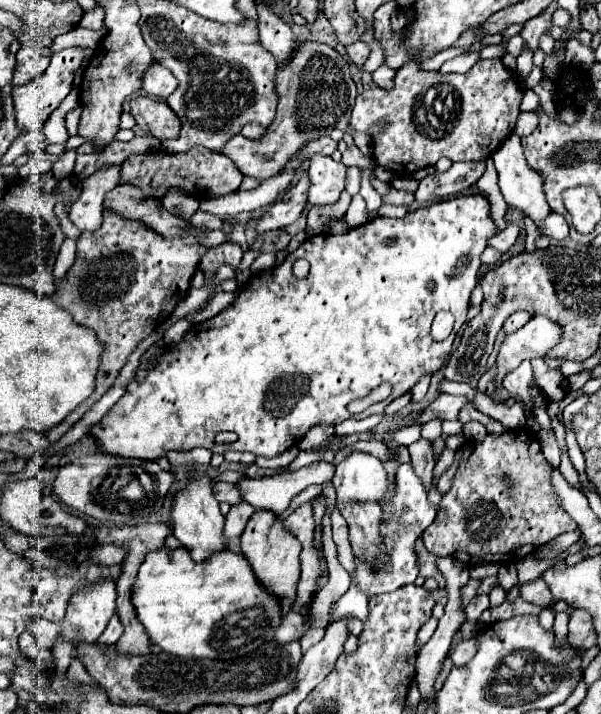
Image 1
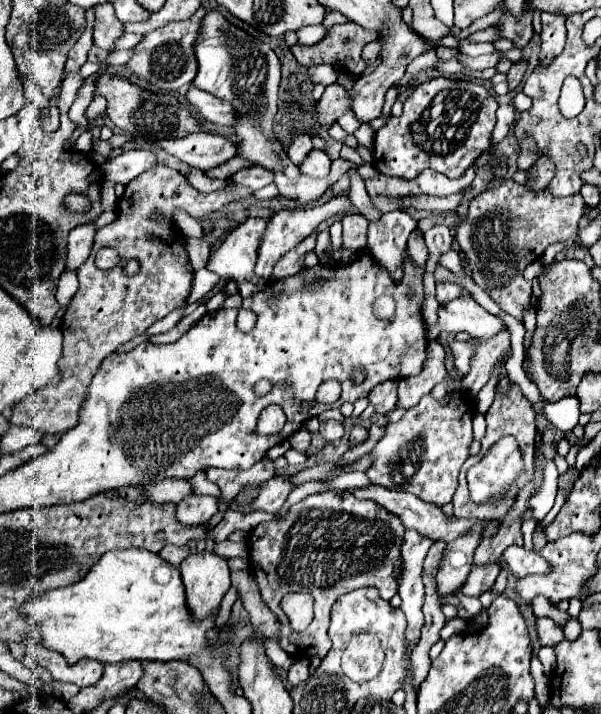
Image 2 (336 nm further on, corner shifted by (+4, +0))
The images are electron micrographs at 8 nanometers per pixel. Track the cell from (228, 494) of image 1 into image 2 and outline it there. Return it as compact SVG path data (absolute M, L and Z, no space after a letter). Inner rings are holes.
M190 495L176 505L176 519L186 527L206 525L214 517L216 511L218 511L218 499Z

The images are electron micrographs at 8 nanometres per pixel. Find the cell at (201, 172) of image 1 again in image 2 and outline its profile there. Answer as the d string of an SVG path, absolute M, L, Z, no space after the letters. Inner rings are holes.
M250 167L250 169L238 171L230 181L238 183L238 185L246 185L252 191L256 191L256 189L270 185L274 181L274 173L270 169L264 169L264 167Z

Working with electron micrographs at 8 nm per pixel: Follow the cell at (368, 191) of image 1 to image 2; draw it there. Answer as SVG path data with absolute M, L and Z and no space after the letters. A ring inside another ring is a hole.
M348 111L348 113L344 113L344 115L338 119L338 125L340 125L346 133L354 133L354 131L360 127L360 121L354 117L352 111Z

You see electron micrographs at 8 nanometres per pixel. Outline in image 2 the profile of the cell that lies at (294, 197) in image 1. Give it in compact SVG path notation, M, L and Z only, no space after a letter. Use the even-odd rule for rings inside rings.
M246 219L240 227L236 227L224 241L222 245L212 253L210 261L206 263L206 269L216 273L220 279L224 281L234 281L238 285L238 291L242 297L250 297L252 293L258 293L268 281L260 279L254 275L254 263L256 263L256 251L262 239L262 233L266 229L266 221L264 219Z

